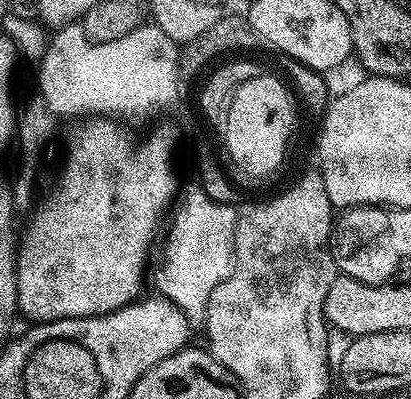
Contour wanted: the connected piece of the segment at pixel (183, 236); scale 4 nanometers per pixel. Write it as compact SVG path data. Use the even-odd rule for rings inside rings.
M193 187L187 190L186 201L178 212L178 221L170 230L170 238L166 242L166 265L158 272L157 291L167 300L171 300L181 312L202 318L205 317L206 307L212 298L212 290L230 275L234 258L234 231L240 212L237 207L217 204L212 198L208 198L208 194L202 192L201 187Z

